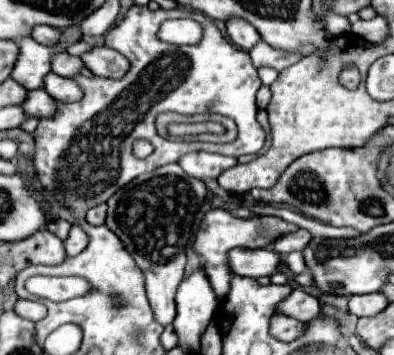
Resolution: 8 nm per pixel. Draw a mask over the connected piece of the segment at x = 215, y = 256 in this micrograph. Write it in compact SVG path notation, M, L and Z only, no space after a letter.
M209 210L197 230L195 242L193 242L193 252L201 258L201 266L211 282L211 288L215 290L215 296L219 300L223 300L223 296L227 296L229 290L229 280L231 280L231 270L227 268L227 252L231 248L265 248L269 246L275 238L295 232L297 226L291 222L285 222L283 218L277 216L253 216L253 218L237 218L231 216L227 210Z

